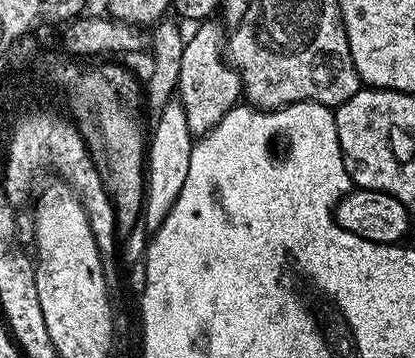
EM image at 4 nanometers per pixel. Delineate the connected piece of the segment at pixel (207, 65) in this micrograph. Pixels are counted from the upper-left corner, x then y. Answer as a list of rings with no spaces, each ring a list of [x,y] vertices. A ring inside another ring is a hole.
[[[203,20],[193,29],[194,35],[185,39],[176,94],[184,108],[184,116],[188,116],[190,133],[201,136],[216,128],[226,113],[239,105],[243,97],[242,77],[224,53],[227,31],[221,21]]]

